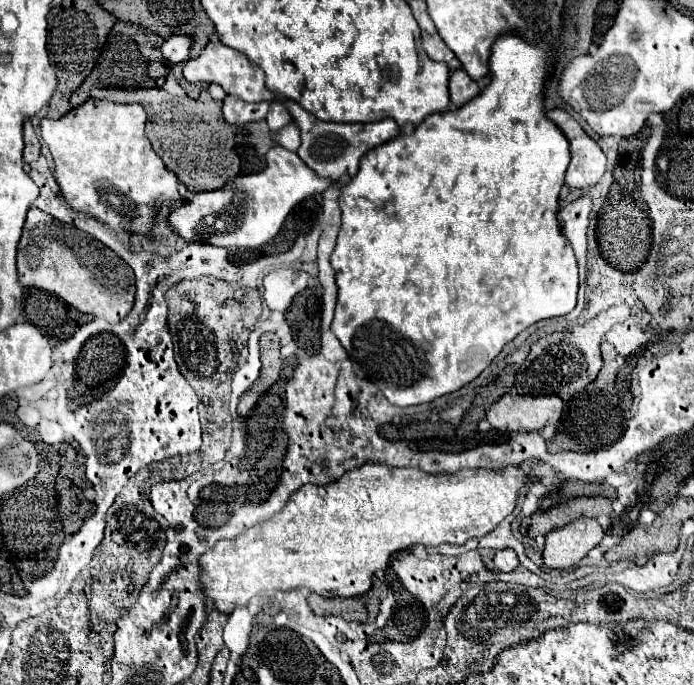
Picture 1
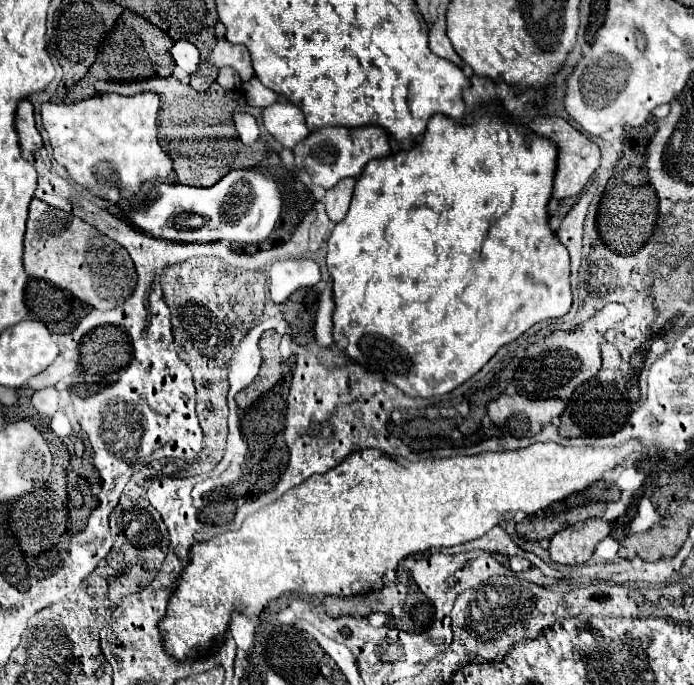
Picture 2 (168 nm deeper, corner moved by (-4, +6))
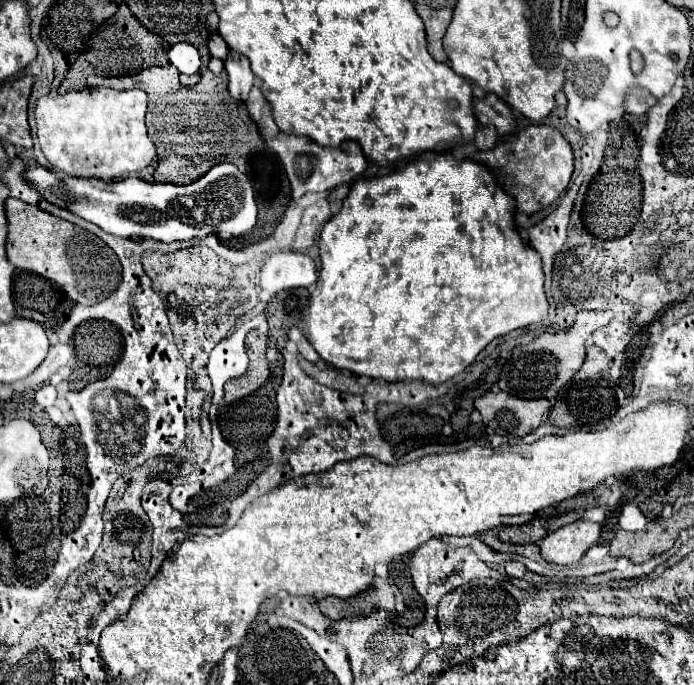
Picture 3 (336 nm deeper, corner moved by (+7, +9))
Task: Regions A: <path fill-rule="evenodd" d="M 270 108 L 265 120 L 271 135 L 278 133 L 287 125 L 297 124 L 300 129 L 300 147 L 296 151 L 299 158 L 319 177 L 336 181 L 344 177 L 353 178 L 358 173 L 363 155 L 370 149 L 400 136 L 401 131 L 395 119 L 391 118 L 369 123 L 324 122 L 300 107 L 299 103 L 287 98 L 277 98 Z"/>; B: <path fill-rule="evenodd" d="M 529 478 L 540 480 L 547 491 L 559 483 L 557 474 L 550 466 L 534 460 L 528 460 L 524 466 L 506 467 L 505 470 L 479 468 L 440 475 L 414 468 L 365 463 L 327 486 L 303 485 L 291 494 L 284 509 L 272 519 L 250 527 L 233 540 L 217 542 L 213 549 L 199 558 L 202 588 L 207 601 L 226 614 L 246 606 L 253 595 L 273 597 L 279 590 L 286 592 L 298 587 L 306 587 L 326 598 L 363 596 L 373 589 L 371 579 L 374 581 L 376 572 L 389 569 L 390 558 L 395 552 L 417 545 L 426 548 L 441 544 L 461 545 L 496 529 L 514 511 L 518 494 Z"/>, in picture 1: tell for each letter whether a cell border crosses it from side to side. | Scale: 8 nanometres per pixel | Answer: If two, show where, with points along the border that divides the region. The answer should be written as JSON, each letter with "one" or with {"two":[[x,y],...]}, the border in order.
{"A":{"two":[[277,101],[288,110],[294,123]]},"B":"one"}

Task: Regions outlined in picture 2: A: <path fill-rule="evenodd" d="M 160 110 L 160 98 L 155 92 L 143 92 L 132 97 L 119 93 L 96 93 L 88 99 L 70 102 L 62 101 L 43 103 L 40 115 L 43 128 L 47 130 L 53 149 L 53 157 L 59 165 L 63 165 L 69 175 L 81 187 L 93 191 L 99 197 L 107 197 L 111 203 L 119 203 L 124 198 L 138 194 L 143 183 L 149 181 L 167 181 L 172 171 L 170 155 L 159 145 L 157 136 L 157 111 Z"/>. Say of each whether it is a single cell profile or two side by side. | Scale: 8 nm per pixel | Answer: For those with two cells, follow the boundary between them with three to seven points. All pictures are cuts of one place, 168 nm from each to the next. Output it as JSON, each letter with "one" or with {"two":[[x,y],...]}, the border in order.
{"A":"one"}

